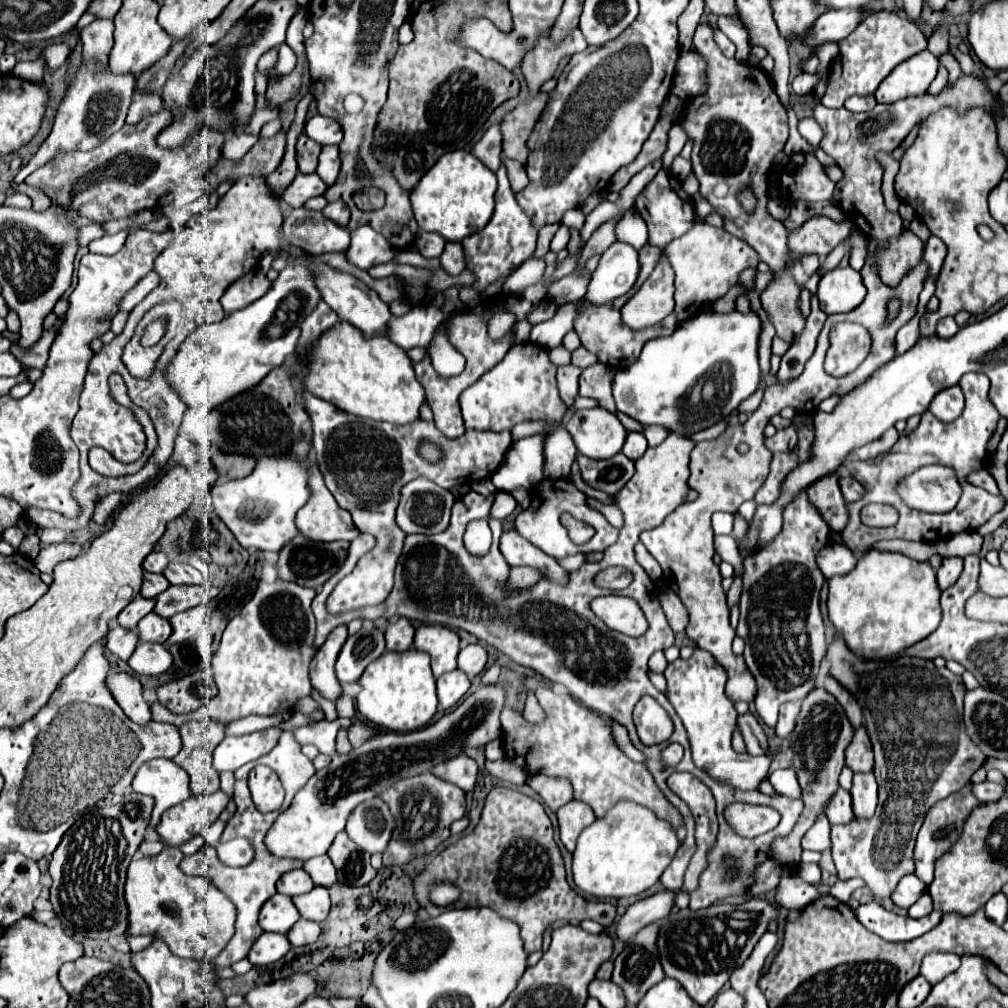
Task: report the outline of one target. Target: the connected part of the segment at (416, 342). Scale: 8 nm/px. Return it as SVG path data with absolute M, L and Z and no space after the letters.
M434 305L412 307L404 317L394 317L390 321L388 337L400 345L404 351L412 347L428 347L438 325L442 323L442 311Z

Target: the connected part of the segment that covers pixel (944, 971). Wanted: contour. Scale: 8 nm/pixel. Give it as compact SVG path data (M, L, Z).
M932 951L930 955L926 955L922 959L922 967L920 967L920 975L924 975L928 979L928 983L938 983L940 979L944 979L948 973L954 973L960 967L960 957L954 953L940 953L940 951Z

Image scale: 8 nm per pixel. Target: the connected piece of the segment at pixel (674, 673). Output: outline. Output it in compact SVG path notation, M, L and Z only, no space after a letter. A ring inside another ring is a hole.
M696 647L690 659L676 659L674 663L670 663L664 671L664 677L668 681L666 697L686 727L694 765L698 769L706 771L718 783L730 785L738 791L758 789L760 781L768 773L772 759L770 759L770 755L753 757L744 755L744 753L736 753L732 749L730 739L732 739L732 731L736 727L738 713L734 709L734 703L724 693L726 671L716 669L716 659L710 653L706 653L704 649Z

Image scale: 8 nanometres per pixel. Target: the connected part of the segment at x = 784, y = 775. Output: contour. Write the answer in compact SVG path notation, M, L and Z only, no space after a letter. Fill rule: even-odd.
M782 769L782 771L776 771L768 777L768 781L772 783L772 787L780 793L780 795L786 795L786 797L800 797L800 785L796 781L796 773L792 769Z

